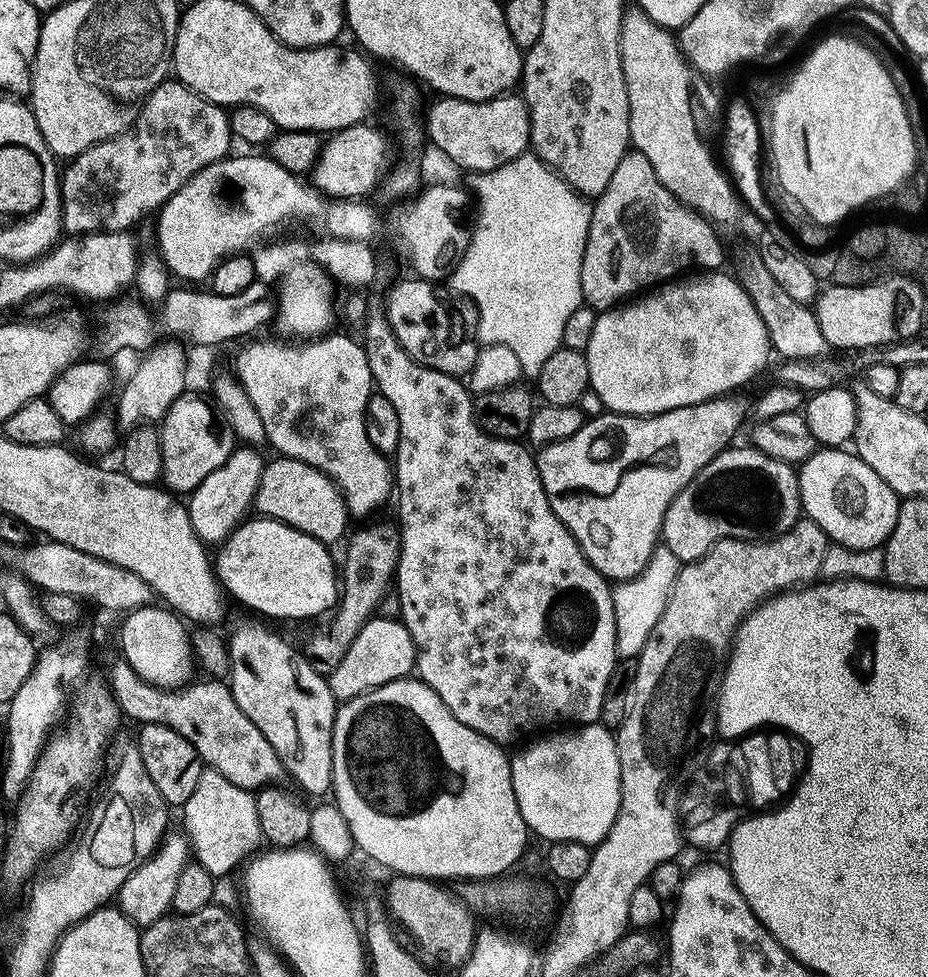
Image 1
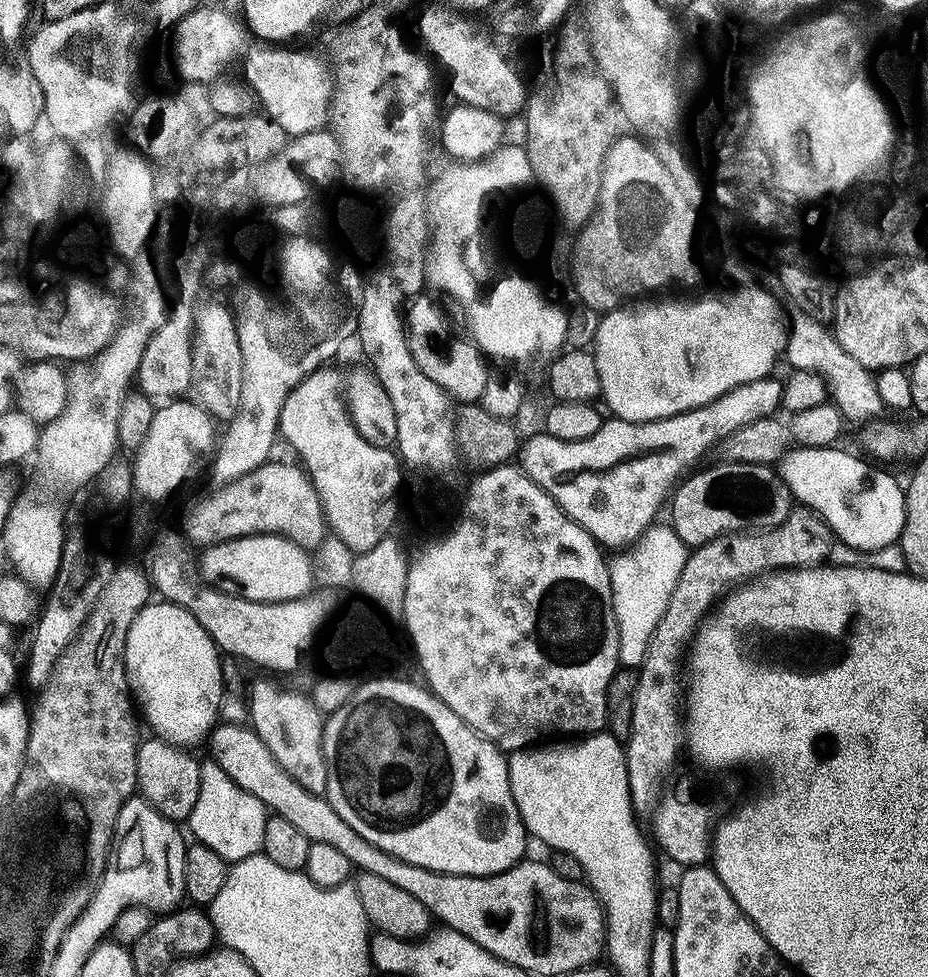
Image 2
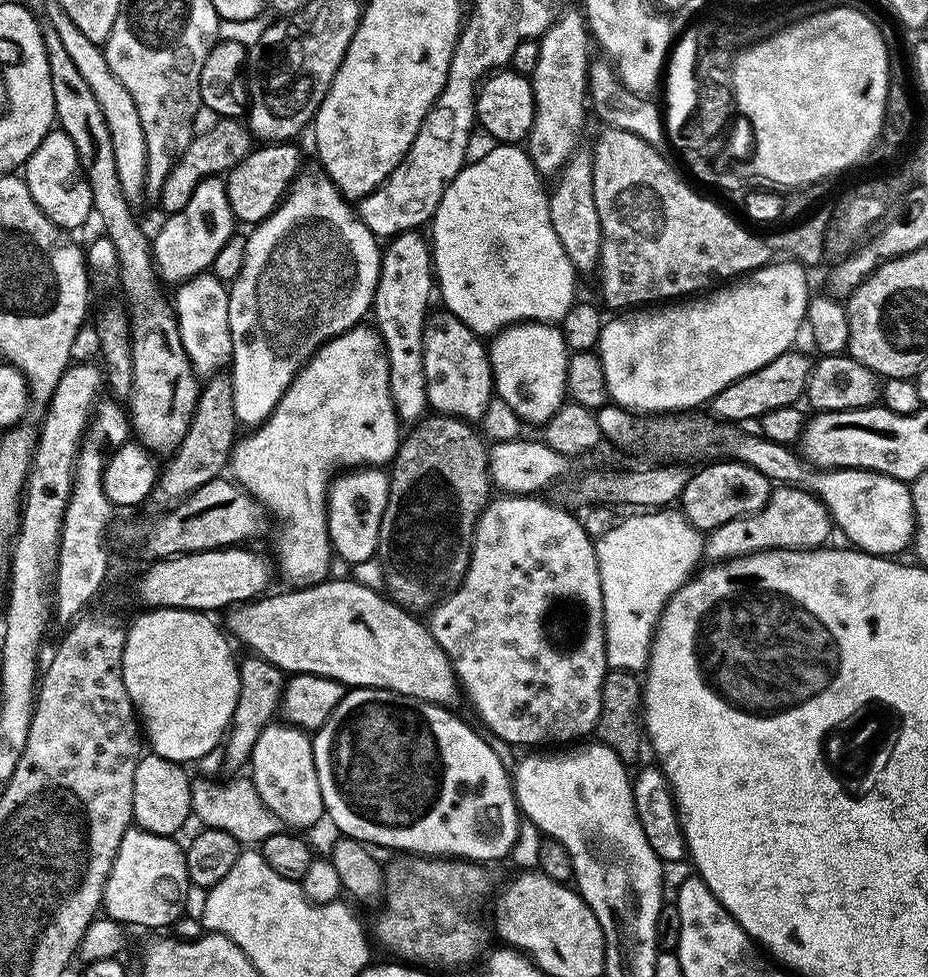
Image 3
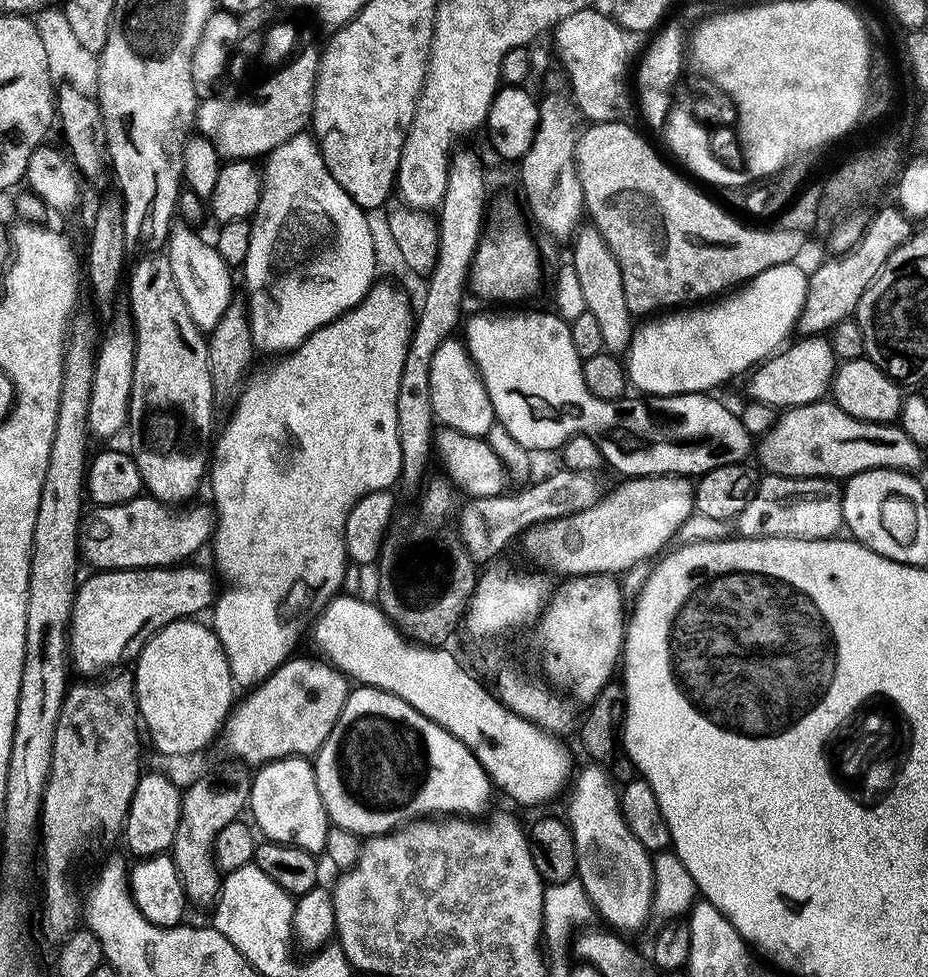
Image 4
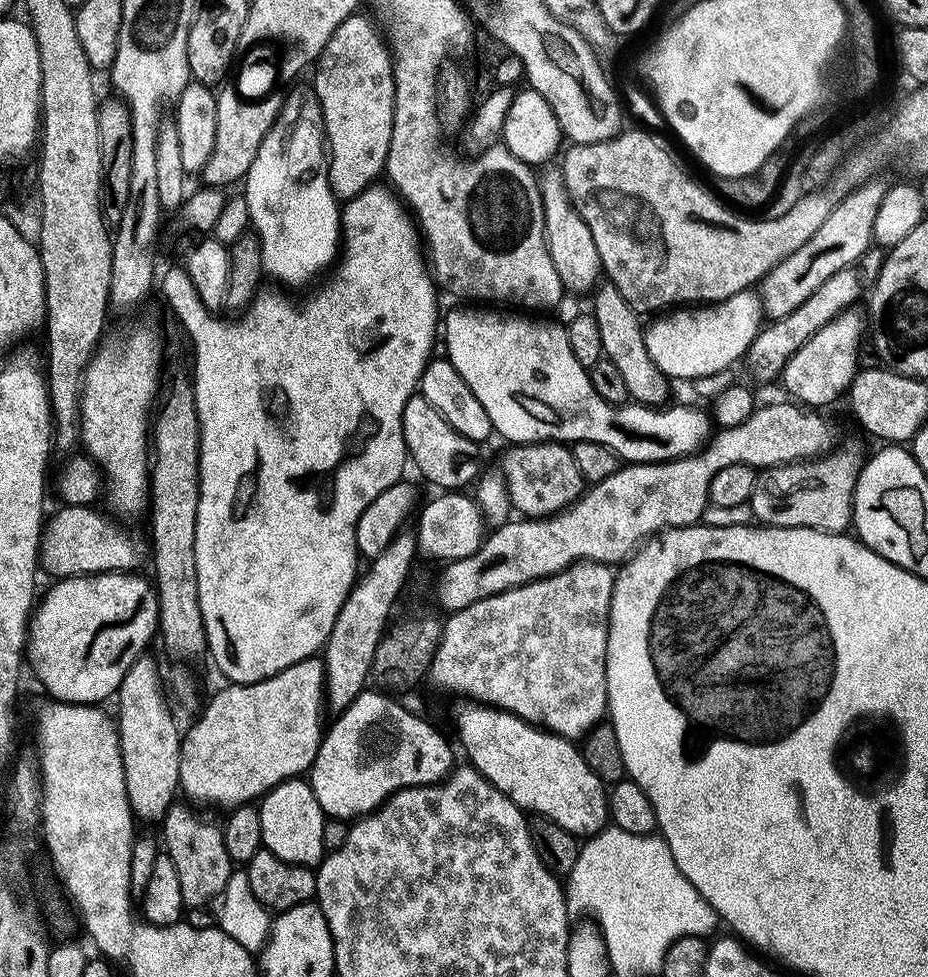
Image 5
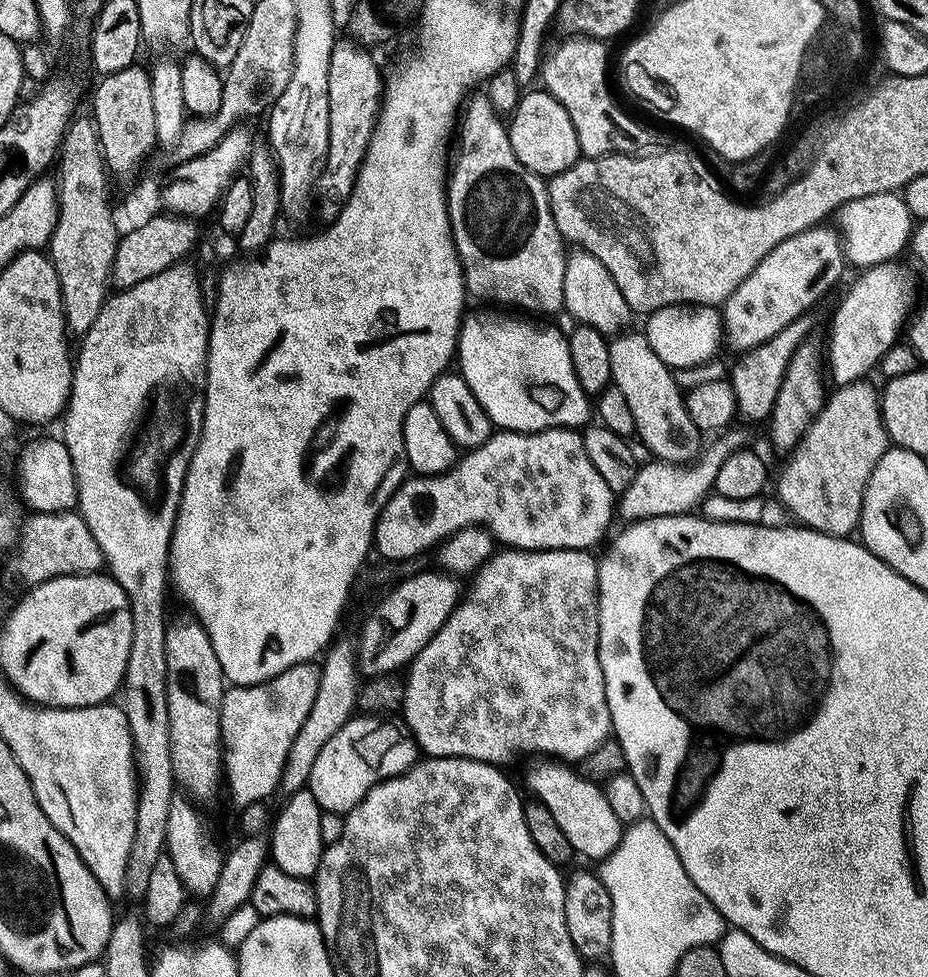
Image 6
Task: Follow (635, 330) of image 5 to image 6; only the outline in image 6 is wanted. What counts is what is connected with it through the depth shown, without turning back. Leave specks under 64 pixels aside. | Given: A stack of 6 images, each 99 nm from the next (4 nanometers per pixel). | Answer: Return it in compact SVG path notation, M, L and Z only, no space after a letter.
M625 330L609 339L608 349L610 350L610 374L612 375L612 384L622 390L626 403L630 405L630 414L634 414L636 423L635 435L640 436L640 440L653 452L657 461L665 464L683 464L691 461L699 453L702 447L702 433L691 421L690 414L687 413L685 404L685 393L676 385L673 369L654 354L650 346L648 337L643 331Z

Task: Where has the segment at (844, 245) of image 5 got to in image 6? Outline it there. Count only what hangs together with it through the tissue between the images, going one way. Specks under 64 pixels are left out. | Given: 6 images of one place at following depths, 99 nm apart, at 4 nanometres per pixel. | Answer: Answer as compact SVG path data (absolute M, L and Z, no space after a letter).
M816 225L814 228L807 228L801 234L794 234L791 238L786 238L786 242L778 242L758 266L739 286L730 294L730 298L722 305L722 340L725 345L733 348L733 353L743 354L749 352L754 346L762 346L778 330L783 330L794 322L794 318L811 313L812 307L835 286L840 280L840 275L846 267L844 245L839 237L839 233L830 226Z

